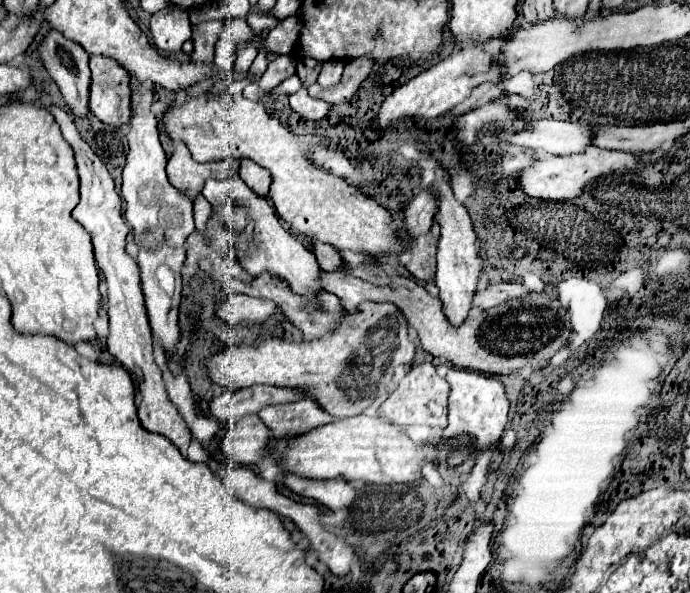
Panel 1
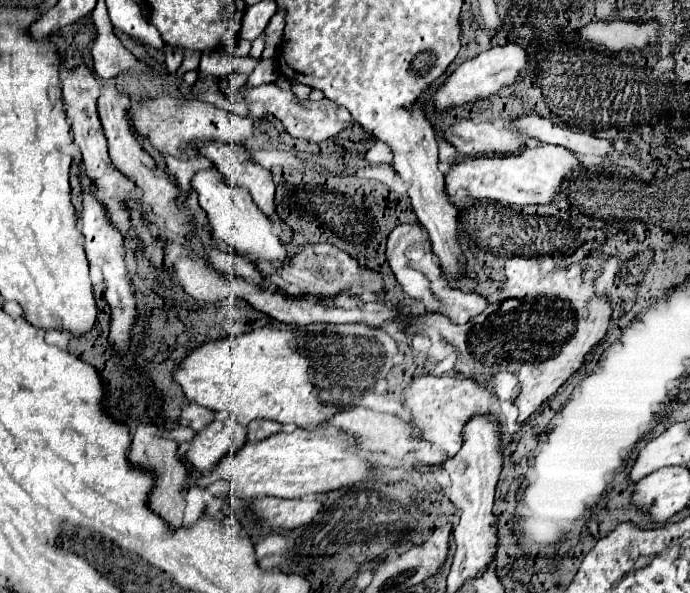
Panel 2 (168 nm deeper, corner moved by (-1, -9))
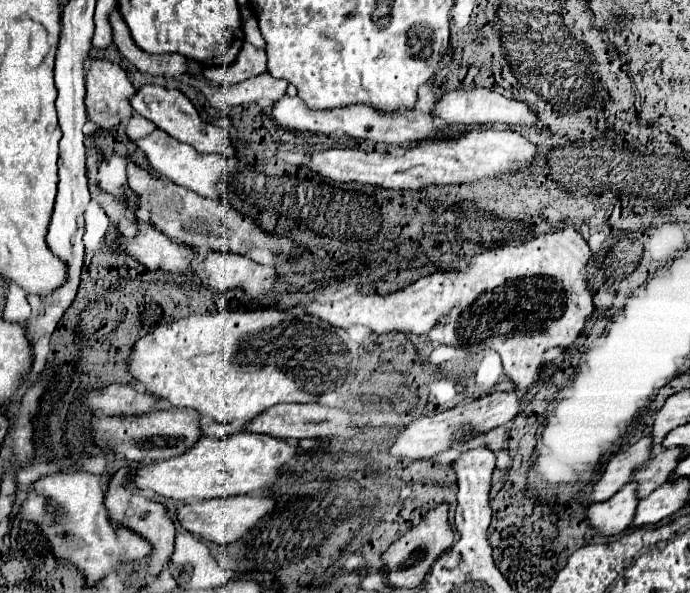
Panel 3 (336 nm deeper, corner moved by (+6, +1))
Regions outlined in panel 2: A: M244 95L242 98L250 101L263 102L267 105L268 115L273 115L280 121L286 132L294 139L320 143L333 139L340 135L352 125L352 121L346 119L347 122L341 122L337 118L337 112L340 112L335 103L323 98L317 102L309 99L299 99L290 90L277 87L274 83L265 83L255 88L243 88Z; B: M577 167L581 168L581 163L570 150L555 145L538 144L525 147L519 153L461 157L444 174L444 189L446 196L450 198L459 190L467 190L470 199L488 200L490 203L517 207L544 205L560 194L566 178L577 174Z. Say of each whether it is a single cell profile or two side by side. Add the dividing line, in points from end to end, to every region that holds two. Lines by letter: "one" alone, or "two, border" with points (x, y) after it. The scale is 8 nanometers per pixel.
A: one
B: one

